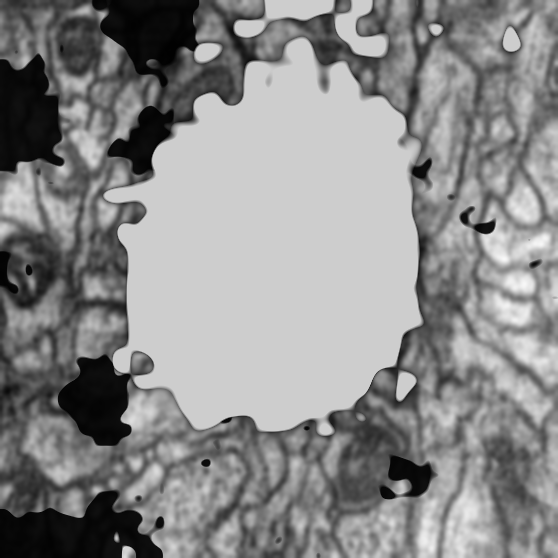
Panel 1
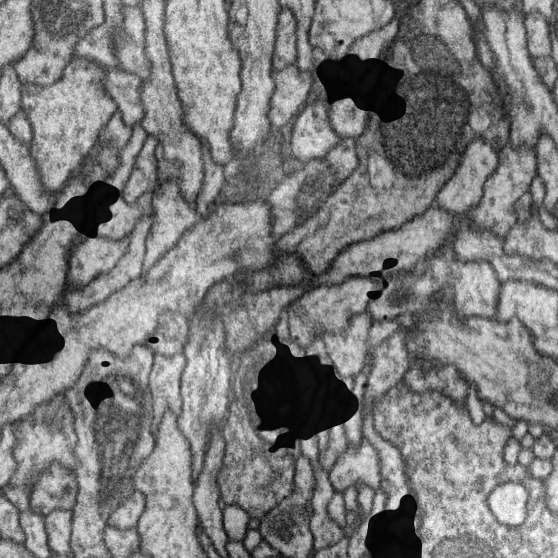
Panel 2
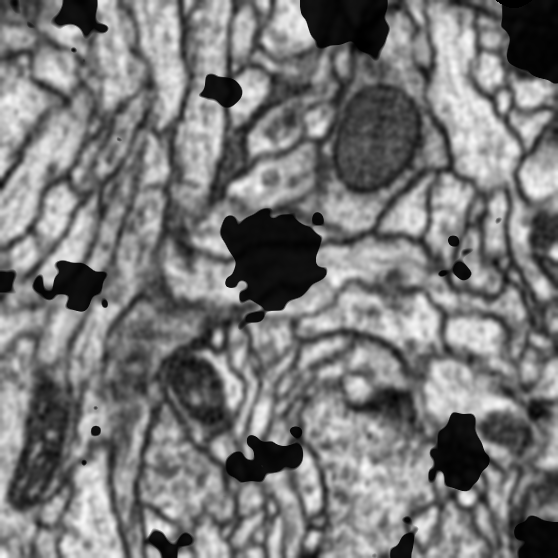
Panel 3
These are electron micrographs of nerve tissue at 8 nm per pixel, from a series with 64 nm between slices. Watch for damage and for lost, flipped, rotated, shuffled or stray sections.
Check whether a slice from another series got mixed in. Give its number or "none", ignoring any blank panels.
none

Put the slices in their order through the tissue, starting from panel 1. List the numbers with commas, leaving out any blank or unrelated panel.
1, 2, 3

